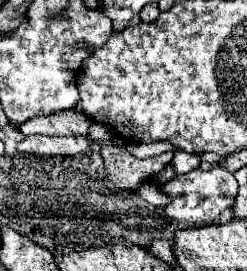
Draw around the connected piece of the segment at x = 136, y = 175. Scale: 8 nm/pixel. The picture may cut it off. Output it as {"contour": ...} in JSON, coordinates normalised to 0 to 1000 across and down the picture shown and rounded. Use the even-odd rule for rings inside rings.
{"contour":[[[417,539],[409,576],[425,590],[425,635],[457,679],[514,701],[538,701],[555,679],[619,657],[676,598],[700,590],[700,561],[660,561],[652,576],[563,590],[482,539]]]}

